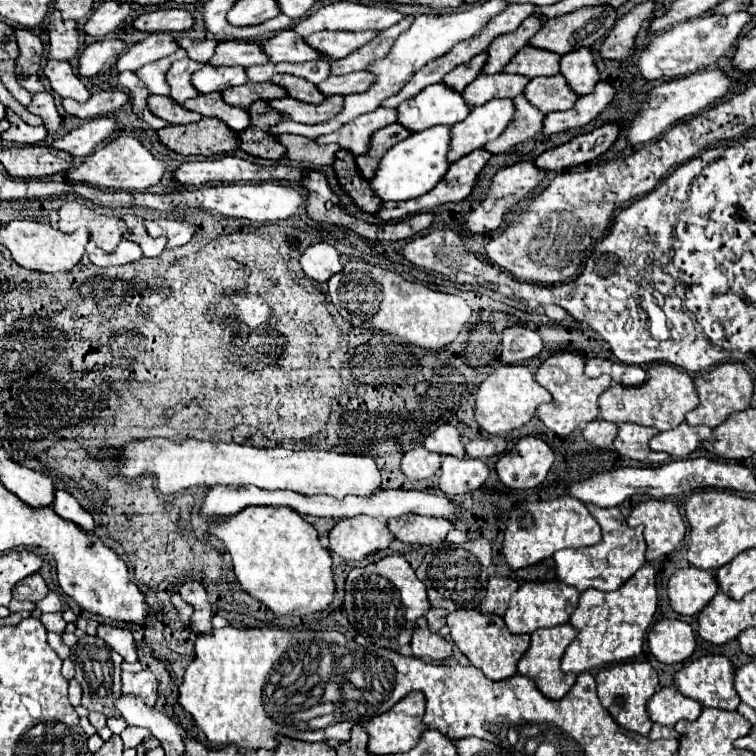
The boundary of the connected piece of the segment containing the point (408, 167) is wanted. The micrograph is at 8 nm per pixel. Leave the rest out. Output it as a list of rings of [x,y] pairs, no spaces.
[[[435,125],[421,133],[413,133],[399,145],[391,147],[381,159],[375,177],[371,179],[377,197],[381,197],[383,201],[405,201],[429,193],[449,171],[451,165],[447,161],[447,153],[451,147],[449,143],[451,143],[451,127]]]

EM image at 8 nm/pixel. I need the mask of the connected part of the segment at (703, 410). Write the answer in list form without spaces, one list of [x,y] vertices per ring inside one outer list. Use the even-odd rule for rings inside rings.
[[[721,363],[713,367],[711,371],[705,371],[703,375],[695,379],[695,387],[697,387],[701,403],[697,409],[687,413],[685,421],[689,425],[707,425],[711,429],[721,425],[733,411],[747,409],[753,397],[753,379],[741,363]]]

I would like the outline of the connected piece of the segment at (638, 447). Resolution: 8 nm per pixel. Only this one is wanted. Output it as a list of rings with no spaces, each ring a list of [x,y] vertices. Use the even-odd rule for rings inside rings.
[[[623,423],[619,425],[619,433],[613,441],[613,447],[619,455],[641,461],[643,465],[659,465],[669,459],[667,453],[655,453],[649,449],[649,439],[657,435],[659,431],[653,427],[643,427],[635,423]]]

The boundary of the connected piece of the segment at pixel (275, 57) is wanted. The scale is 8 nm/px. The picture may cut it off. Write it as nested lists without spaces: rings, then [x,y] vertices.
[[[285,29],[279,35],[265,41],[263,49],[269,55],[269,61],[273,61],[273,63],[281,63],[281,61],[303,63],[303,61],[313,61],[313,59],[323,59],[323,61],[331,63],[329,57],[325,57],[323,53],[319,53],[317,49],[307,45],[305,39],[293,29]]]

